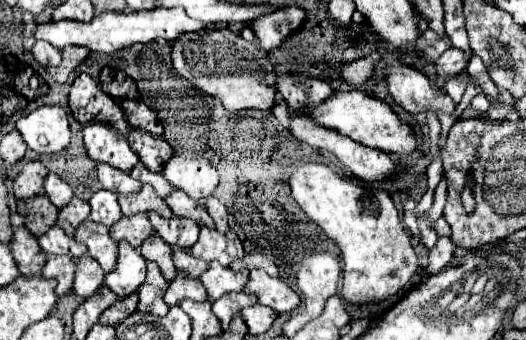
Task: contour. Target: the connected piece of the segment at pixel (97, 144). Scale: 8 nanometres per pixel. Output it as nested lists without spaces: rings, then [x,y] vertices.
[[[89,122],[87,126],[83,126],[83,138],[87,154],[97,162],[105,162],[129,172],[139,160],[137,154],[131,150],[127,138],[121,136],[111,124]]]

